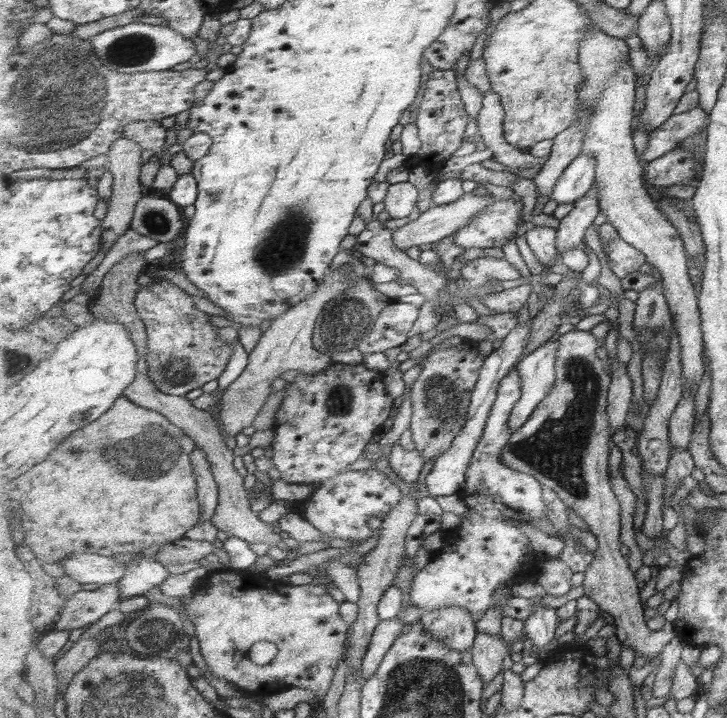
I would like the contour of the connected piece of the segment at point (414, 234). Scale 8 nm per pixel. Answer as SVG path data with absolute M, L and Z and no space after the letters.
M473 190L465 193L459 200L443 206L431 205L421 213L419 217L413 221L409 221L406 225L394 230L394 241L400 249L407 250L411 246L421 246L421 244L433 244L446 239L448 236L458 232L466 224L469 224L473 219L483 212L488 206L495 204L495 198L488 194Z

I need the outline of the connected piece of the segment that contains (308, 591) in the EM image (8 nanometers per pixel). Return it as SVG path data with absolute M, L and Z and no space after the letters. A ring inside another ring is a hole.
M216 570L213 574L209 574L208 583L204 587L192 588L190 595L186 595L180 598L184 608L184 615L189 621L195 626L195 636L199 640L199 645L201 648L201 653L205 664L209 669L209 672L215 677L223 678L228 682L232 682L234 685L241 688L245 694L252 694L254 696L260 696L261 699L267 695L277 694L278 692L290 689L291 687L297 687L300 689L309 689L315 692L316 700L323 700L328 692L330 691L331 683L334 682L335 671L338 670L338 666L342 662L342 658L345 654L346 644L348 640L348 631L350 630L350 625L347 624L342 618L340 613L340 604L329 594L327 589L323 585L317 583L308 583L305 585L288 585L284 580L271 580L267 579L262 574L255 574L253 577L242 571L234 570ZM269 641L274 642L279 647L279 654L275 657L273 662L261 666L260 664L255 664L250 659L249 651L250 648L256 642Z

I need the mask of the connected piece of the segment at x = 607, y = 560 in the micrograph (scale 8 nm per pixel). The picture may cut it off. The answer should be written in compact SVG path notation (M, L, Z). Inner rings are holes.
M571 329L558 337L560 347L556 362L556 375L554 387L545 400L537 406L531 418L519 429L514 431L509 444L502 452L502 462L533 476L541 482L541 485L551 488L565 503L567 508L574 510L576 514L587 524L591 533L598 537L599 551L595 555L594 562L585 571L585 587L587 598L593 598L602 612L607 612L613 617L616 628L615 636L623 645L630 646L634 652L639 652L647 658L654 658L659 652L677 636L679 632L673 621L657 632L653 632L645 621L645 607L641 606L639 598L639 581L631 570L627 557L619 550L621 544L621 504L615 496L611 484L609 462L611 447L611 421L607 412L608 392L612 383L612 375L607 372L608 361L597 356L599 338L593 336L590 331Z

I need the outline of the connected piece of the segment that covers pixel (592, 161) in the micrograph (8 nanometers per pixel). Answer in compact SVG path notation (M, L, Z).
M587 153L579 155L555 185L551 198L559 204L574 204L591 190L596 182L596 158Z

